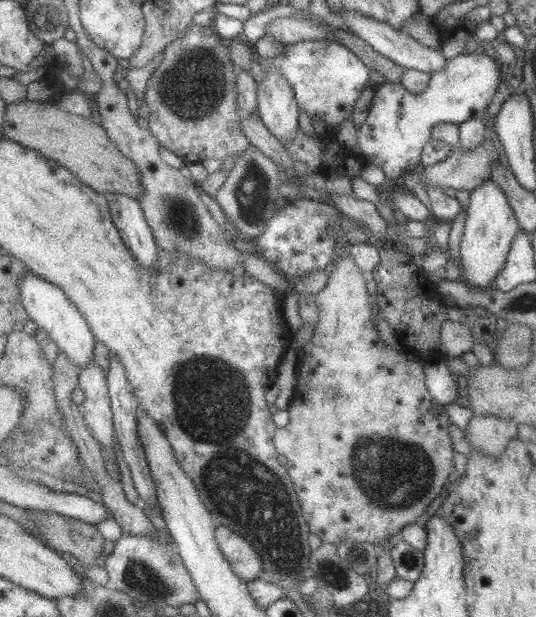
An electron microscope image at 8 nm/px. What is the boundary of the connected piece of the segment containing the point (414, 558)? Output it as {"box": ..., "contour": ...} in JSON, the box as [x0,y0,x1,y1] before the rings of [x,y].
{"box":[391,540,425,581],"contour":[[[401,540],[391,549],[391,558],[395,562],[396,576],[417,581],[425,566],[424,551]]]}

